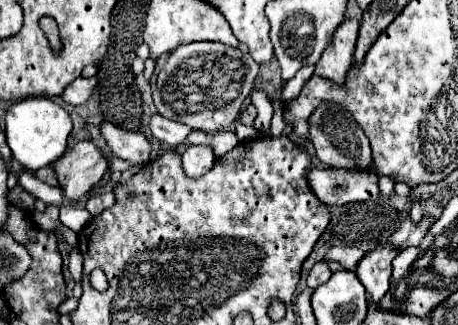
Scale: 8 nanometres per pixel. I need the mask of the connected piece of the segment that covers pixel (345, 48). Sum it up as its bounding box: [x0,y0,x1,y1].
[315,18,359,84]

